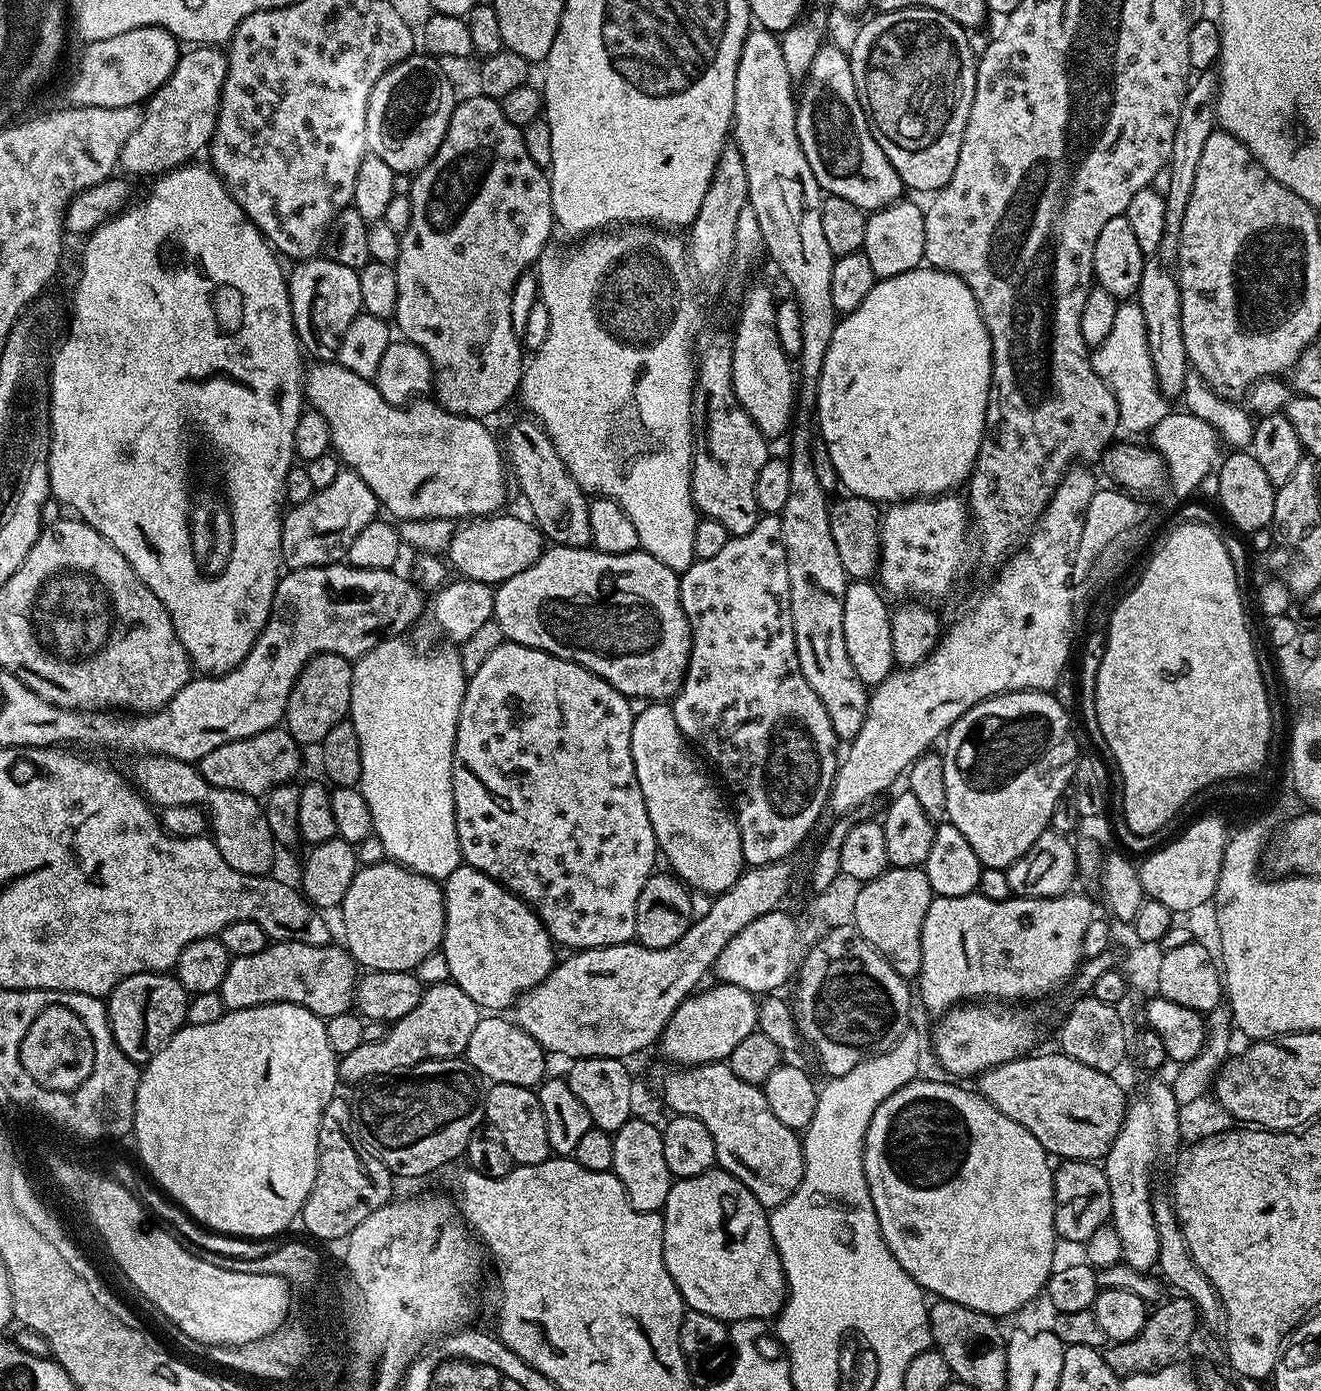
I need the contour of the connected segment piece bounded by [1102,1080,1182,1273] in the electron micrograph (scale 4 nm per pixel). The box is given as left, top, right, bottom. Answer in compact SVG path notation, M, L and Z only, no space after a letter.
M1160 1080L1150 1081L1141 1090L1140 1097L1129 1103L1122 1126L1118 1130L1118 1138L1114 1138L1110 1150L1102 1161L1106 1182L1110 1182L1110 1206L1112 1207L1110 1223L1114 1230L1118 1230L1118 1239L1122 1242L1123 1263L1139 1272L1147 1273L1157 1267L1158 1226L1154 1226L1152 1209L1154 1195L1152 1171L1155 1170L1160 1156L1171 1157L1181 1147L1179 1110L1171 1083L1163 1084Z

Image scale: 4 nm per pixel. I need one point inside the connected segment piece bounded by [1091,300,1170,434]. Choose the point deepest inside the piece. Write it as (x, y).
(1123, 359)

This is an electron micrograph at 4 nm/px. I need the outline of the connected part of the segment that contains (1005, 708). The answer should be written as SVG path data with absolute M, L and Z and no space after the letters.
M1051 691L1004 692L1001 696L992 696L989 700L975 704L969 712L962 714L962 718L953 722L943 737L942 755L946 774L946 810L948 811L946 820L947 823L958 826L958 830L962 830L962 838L966 838L966 842L970 842L974 854L978 854L984 868L1008 869L1018 858L1022 858L1022 854L1026 854L1026 850L1030 850L1030 846L1034 846L1034 842L1038 842L1038 838L1044 832L1049 831L1054 806L1058 806L1060 799L1069 791L1072 776L1076 772L1078 751L1076 752L1076 736L1072 733L1070 717L1072 717L1070 712L1058 704Z

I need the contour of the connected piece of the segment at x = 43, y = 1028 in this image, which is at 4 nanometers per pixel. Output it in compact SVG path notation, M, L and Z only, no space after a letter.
M64 1002L62 1010L60 1004L56 1004L52 1010L44 1012L42 1018L32 1026L30 1034L24 1040L22 1050L28 1046L28 1054L22 1052L22 1062L24 1068L28 1070L28 1078L36 1084L36 1086L46 1086L46 1088L58 1088L58 1090L66 1090L72 1088L74 1084L78 1086L78 1082L88 1074L88 1070L94 1068L94 1060L92 1060L92 1044L88 1038L88 1026L86 1020L82 1018L82 1012Z

